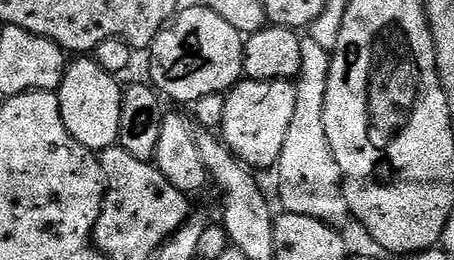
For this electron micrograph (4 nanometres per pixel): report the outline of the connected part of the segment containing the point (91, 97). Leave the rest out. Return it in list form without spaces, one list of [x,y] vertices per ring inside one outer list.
[[[76,58],[64,69],[64,77],[58,89],[60,113],[66,130],[82,146],[94,153],[111,148],[118,141],[118,117],[122,115],[122,84],[91,58]]]

